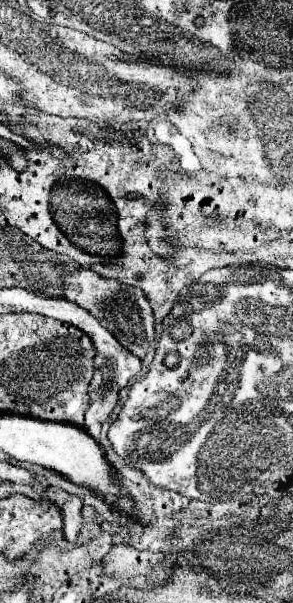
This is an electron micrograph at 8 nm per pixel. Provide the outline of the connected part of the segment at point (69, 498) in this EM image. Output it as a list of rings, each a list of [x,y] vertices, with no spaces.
[[[49,486],[49,488],[45,490],[45,496],[47,496],[49,502],[57,504],[57,508],[61,510],[61,514],[63,514],[63,524],[75,526],[75,522],[77,522],[77,518],[79,518],[79,512],[81,512],[81,506],[83,506],[81,498],[69,494],[69,492],[61,490],[61,488],[53,488],[53,486]]]

